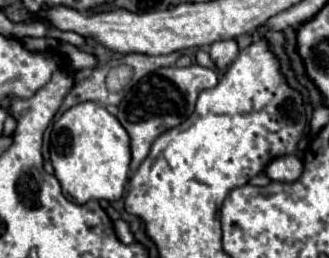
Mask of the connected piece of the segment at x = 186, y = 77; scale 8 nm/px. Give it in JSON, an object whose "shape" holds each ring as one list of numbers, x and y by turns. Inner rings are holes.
{"shape":[[190,64,186,68,178,68,178,66,158,68,132,86,132,90,120,102,118,114,116,114,118,122,126,128,128,136,132,140,132,164,130,164,132,170,136,170,138,164,148,156,152,142,164,130,170,130,170,128,182,124,182,120,186,120,186,116,190,116,190,112,194,112,198,94,202,90,214,88,216,84,218,84,218,74,212,68]]}

